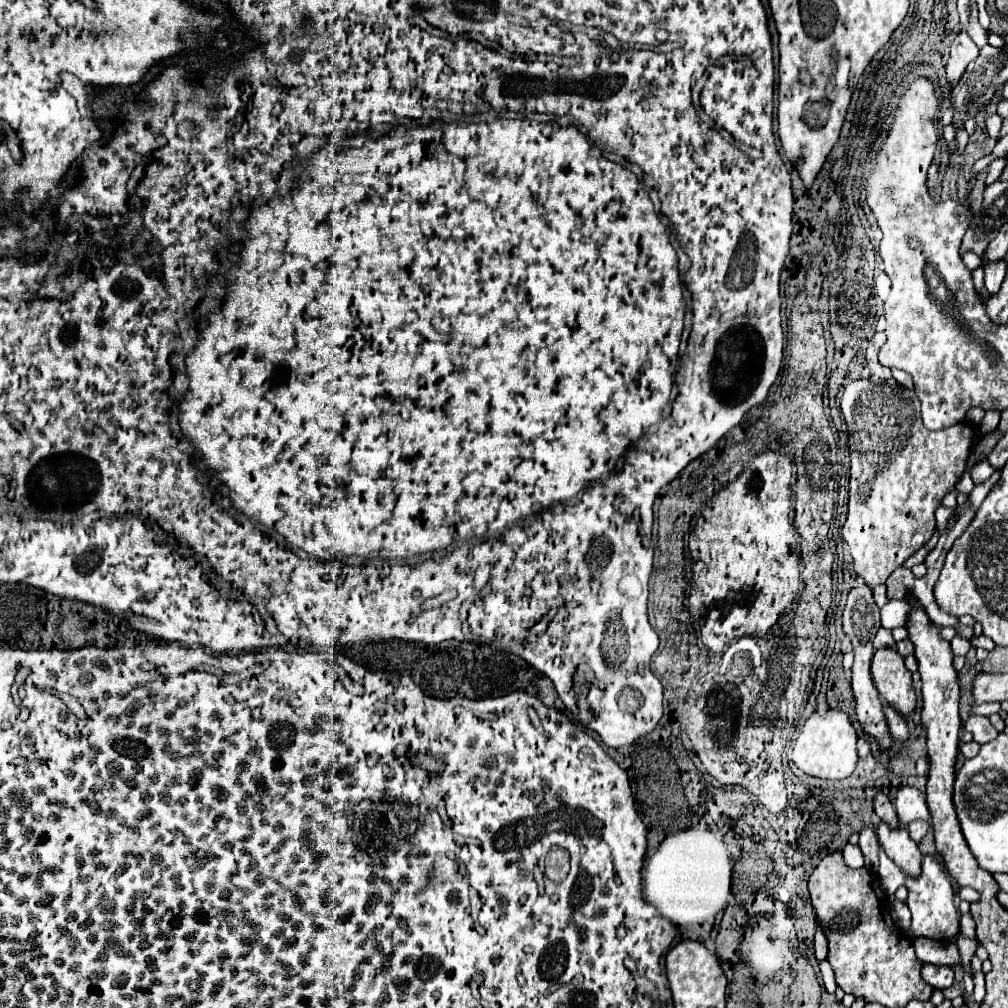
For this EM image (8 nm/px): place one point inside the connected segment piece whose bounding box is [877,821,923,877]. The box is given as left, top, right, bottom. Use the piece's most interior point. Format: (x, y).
(903, 851)

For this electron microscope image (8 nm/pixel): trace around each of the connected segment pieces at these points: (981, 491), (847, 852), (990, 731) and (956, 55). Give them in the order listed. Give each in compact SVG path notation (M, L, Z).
M996 470L993 475L985 482L975 485L972 493L969 495L972 507L977 511L981 503L988 495L992 487L1001 477L1001 470Z
M847 843L845 849L843 849L843 857L845 857L845 863L847 863L849 867L853 867L853 869L865 865L865 855L863 855L863 851L861 851L859 845Z
M973 715L973 717L969 717L967 723L965 723L965 731L973 733L973 739L975 739L977 743L981 743L981 745L987 743L987 741L993 741L993 739L997 737L997 731L995 731L993 725L989 723L989 719L983 717L983 715Z
M961 31L951 45L951 57L945 67L945 77L947 77L949 87L953 87L957 79L961 79L963 71L973 59L977 59L977 55L979 55L979 47L971 41L971 37L965 31Z

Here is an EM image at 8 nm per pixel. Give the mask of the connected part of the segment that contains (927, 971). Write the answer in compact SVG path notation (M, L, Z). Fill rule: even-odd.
M925 963L921 969L921 977L935 989L947 989L953 983L953 969L943 965L931 965Z

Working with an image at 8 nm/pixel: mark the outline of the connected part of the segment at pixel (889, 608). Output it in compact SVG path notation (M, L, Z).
M889 599L887 605L881 609L881 625L885 629L905 627L911 613L911 603L907 599Z

